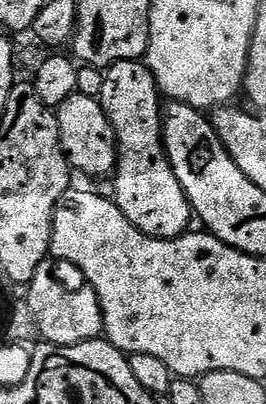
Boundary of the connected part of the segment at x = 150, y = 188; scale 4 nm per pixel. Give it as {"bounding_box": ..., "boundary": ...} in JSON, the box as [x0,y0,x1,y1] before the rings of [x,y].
{"bounding_box":[98,61,193,240],"boundary":[[[146,61],[118,62],[107,67],[104,73],[104,87],[98,100],[107,113],[107,118],[111,121],[111,127],[115,129],[117,143],[117,157],[113,171],[113,179],[115,178],[113,201],[115,205],[121,208],[121,212],[135,227],[155,239],[173,240],[188,233],[192,229],[193,211],[181,188],[181,180],[177,180],[177,176],[169,164],[167,148],[163,144],[165,106],[161,101],[159,85],[155,83],[153,72],[148,68]]]}

